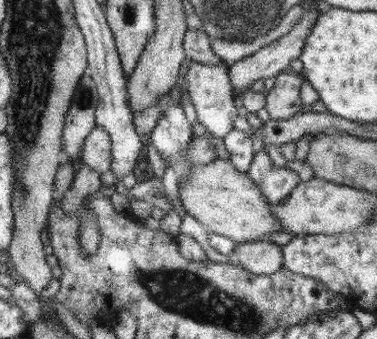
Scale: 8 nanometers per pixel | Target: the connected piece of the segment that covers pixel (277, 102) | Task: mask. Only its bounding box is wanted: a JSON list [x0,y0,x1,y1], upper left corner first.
[265,70,304,120]

